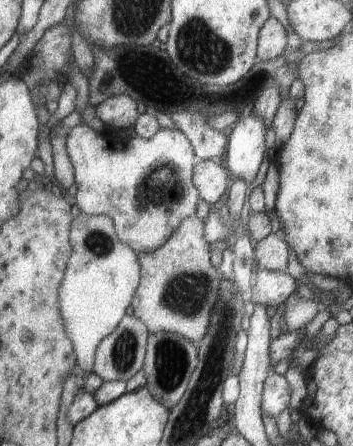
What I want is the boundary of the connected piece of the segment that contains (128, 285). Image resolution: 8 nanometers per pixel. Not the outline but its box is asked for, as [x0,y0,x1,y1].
[59,211,140,377]

